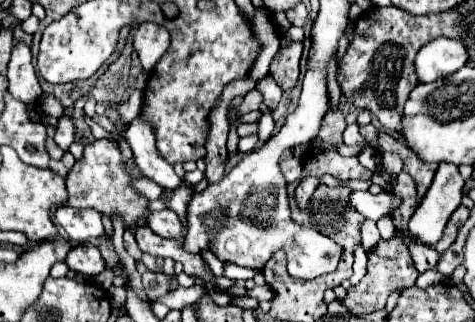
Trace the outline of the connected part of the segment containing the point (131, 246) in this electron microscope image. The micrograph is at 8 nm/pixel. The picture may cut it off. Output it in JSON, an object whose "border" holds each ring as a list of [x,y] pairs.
{"border":[[[124,231],[124,247],[126,247],[126,251],[128,251],[130,257],[134,257],[136,261],[140,261],[142,251],[140,251],[140,247],[138,247],[138,243],[136,243],[132,231]]]}

